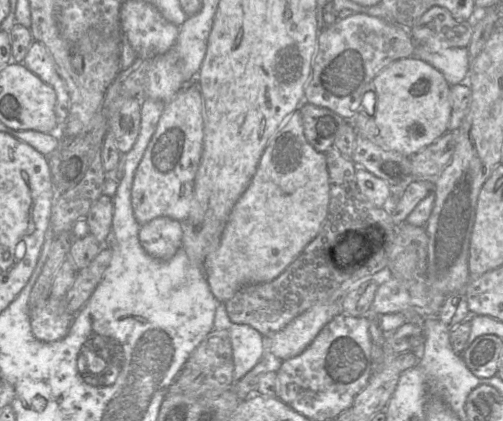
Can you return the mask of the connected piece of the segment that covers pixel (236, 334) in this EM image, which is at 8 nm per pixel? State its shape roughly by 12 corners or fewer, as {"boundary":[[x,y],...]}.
{"boundary":[[225,303],[216,308],[214,329],[229,333],[234,382],[267,352],[266,338],[233,323]]}

